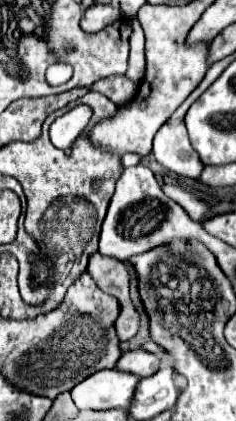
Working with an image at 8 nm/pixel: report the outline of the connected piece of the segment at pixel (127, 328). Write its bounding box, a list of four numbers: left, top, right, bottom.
[115,307,139,341]

